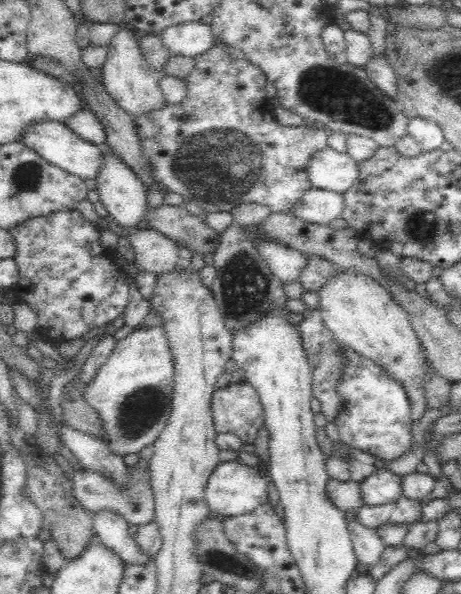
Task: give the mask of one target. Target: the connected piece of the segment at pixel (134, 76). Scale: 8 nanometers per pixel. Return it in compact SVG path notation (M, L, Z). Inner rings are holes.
M126 23L120 24L112 41L107 45L108 53L104 65L98 70L98 77L104 89L124 112L130 114L132 119L136 116L149 114L154 110L163 108L166 104L163 91L159 86L160 74L147 64L143 59L140 46L138 45L138 33Z

